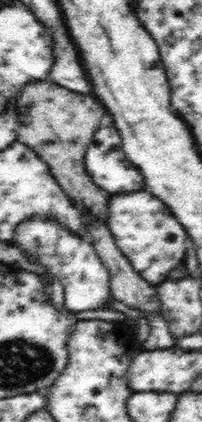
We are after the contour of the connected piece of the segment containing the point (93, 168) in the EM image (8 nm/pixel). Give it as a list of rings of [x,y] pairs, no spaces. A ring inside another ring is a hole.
[[[98,127],[91,139],[92,145],[86,148],[84,163],[87,174],[100,189],[108,193],[130,193],[143,189],[142,174],[130,163],[127,155],[120,149],[121,137],[118,130],[112,127]]]

